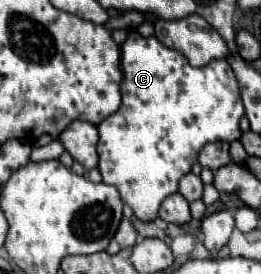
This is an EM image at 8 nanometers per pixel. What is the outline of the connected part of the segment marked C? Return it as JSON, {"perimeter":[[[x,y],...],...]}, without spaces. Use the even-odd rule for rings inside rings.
{"perimeter":[[[131,31],[125,39],[125,43],[121,45],[121,71],[123,71],[123,81],[121,81],[121,95],[123,95],[123,101],[121,101],[121,107],[109,115],[107,119],[103,119],[99,125],[97,125],[97,131],[99,131],[99,143],[97,143],[97,153],[99,153],[99,171],[101,171],[101,177],[103,177],[103,183],[107,185],[113,185],[119,189],[121,193],[121,199],[125,205],[129,205],[135,213],[137,219],[141,221],[153,221],[159,217],[159,207],[163,203],[163,199],[167,195],[173,195],[179,191],[179,179],[183,175],[187,175],[191,171],[191,165],[197,161],[197,155],[201,151],[203,145],[207,143],[213,143],[213,141],[237,141],[241,137],[241,131],[239,131],[239,119],[245,115],[243,111],[243,103],[241,103],[241,97],[239,97],[239,87],[237,87],[237,79],[235,79],[235,73],[233,69],[229,67],[229,63],[225,59],[219,59],[219,61],[211,61],[207,63],[205,67],[191,67],[187,63],[187,59],[183,57],[183,53],[175,51],[175,49],[169,49],[165,47],[157,37],[141,37],[137,31]]]}

